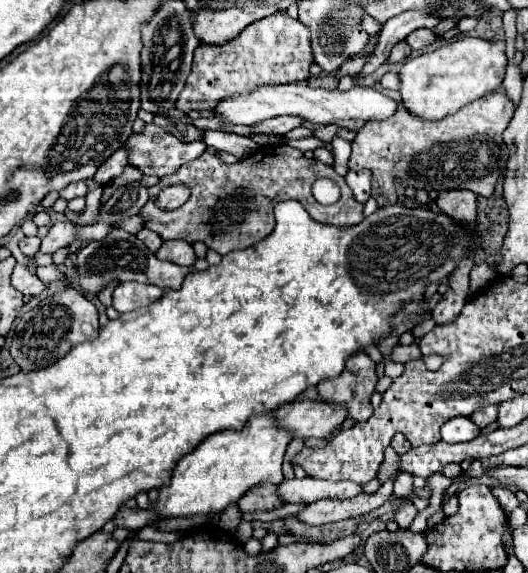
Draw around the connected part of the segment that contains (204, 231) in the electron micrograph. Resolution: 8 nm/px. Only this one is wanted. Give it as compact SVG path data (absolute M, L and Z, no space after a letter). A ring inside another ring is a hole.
M275 145L261 161L255 157L243 159L239 161L239 167L237 163L225 165L221 159L217 159L215 151L205 151L199 159L185 163L185 167L179 167L173 175L161 177L157 185L149 187L149 201L143 205L139 215L143 217L143 227L155 231L161 235L161 239L183 239L187 243L203 241L219 255L227 255L229 251L253 247L255 243L269 237L275 229L273 207L287 199L297 199L315 221L325 225L351 227L363 219L363 205L353 199L345 179L337 175L331 165L325 165L317 159L307 159L301 151L289 145ZM321 177L329 177L341 187L343 195L337 203L321 205L315 201L311 185ZM175 183L185 183L191 189L189 201L175 211L157 209L157 193Z

